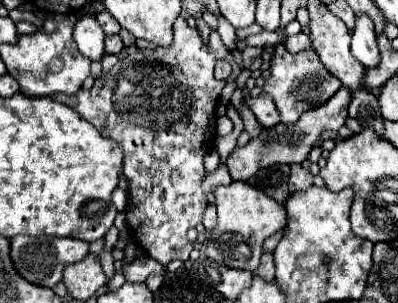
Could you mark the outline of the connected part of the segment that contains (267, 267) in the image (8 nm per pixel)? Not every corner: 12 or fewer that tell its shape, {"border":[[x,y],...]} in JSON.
{"border":[[263,253],[261,265],[253,275],[265,281],[275,279],[273,255]]}

